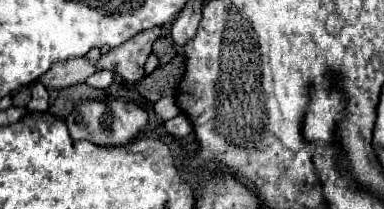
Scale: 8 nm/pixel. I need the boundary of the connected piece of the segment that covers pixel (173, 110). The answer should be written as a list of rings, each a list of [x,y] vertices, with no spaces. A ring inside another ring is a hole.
[[[164,96],[154,104],[154,114],[156,116],[178,116],[180,108],[176,106],[176,100],[172,96]]]

